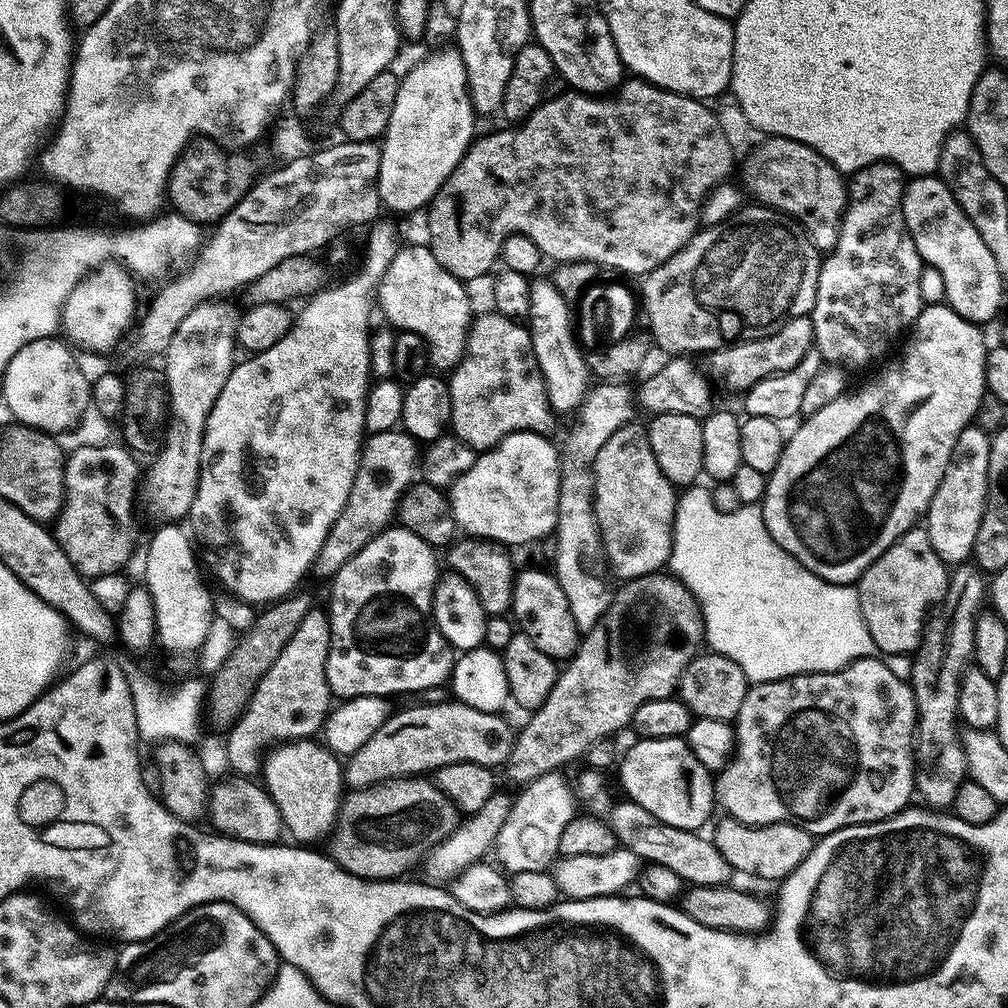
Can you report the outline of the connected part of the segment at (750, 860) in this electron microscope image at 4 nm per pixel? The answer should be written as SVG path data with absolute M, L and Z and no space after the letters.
M731 818L718 820L715 821L716 829L710 832L718 854L722 854L737 873L745 872L760 880L783 880L793 872L798 862L802 862L802 858L806 858L814 843L811 834L793 824L743 824Z

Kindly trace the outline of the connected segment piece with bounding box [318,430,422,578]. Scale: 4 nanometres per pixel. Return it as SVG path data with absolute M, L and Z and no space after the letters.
M403 430L373 432L363 441L360 450L360 465L356 471L354 486L350 486L350 498L346 502L346 506L342 506L342 514L338 514L330 534L326 534L326 542L322 546L318 557L318 569L320 568L320 572L325 578L335 576L336 571L347 560L354 558L354 554L358 554L358 550L362 550L362 546L366 546L366 542L370 542L378 533L383 532L385 528L393 523L401 498L404 497L405 492L412 487L417 479L418 461L421 456L422 452L417 441L413 440Z

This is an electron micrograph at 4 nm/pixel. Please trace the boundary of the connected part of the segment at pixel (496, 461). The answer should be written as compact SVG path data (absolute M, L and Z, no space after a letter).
M512 432L504 436L496 447L481 451L476 461L452 481L447 493L448 504L461 533L491 540L501 546L532 544L555 533L560 463L557 445L552 445L548 439L547 435L538 432Z

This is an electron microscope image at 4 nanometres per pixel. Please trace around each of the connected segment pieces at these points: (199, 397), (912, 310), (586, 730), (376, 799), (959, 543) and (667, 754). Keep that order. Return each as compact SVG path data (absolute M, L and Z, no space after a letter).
M215 298L194 306L174 330L168 348L162 353L162 373L167 388L166 427L162 432L164 445L143 473L142 492L152 499L157 514L165 516L162 518L168 522L179 521L179 516L187 517L192 511L206 418L234 367L232 348L236 341L238 311L226 301Z
M886 163L866 166L862 170L851 173L850 179L847 181L848 208L844 211L844 216L840 220L840 229L838 230L838 238L836 239L835 246L832 247L830 254L823 257L820 273L818 274L818 294L814 298L814 306L810 313L812 325L814 326L814 338L812 339L812 343L815 351L819 352L821 361L841 366L853 364L856 368L864 368L867 364L874 363L900 335L901 339L901 337L911 329L912 323L916 321L918 314L924 309L925 302L918 287L918 278L926 265L924 261L921 260L918 254L918 246L914 246L914 238L906 226L906 218L902 210L905 183L906 177L904 173L901 172L900 167L896 164Z
M661 570L625 580L619 586L621 588L613 591L612 600L596 625L583 633L576 652L559 669L546 702L542 702L542 706L529 715L532 717L525 722L524 729L515 733L514 747L508 755L506 769L516 786L529 784L547 772L563 769L563 764L578 759L603 736L619 728L627 729L638 706L672 696L677 691L680 676L697 655L698 646L702 644L702 621L696 601L681 580Z
M403 776L369 788L351 789L343 797L326 852L352 876L391 880L401 877L411 864L419 865L424 853L446 839L461 820L456 805L431 779Z
M969 426L958 434L946 474L938 482L938 490L926 513L926 527L930 534L930 546L949 566L963 564L972 556L974 542L978 538L978 526L982 526L984 507L988 501L988 463L990 462L990 436L977 426Z
M675 736L657 740L637 739L635 743L620 764L623 795L642 806L642 810L654 814L658 822L666 822L666 826L678 826L678 830L687 832L703 829L703 824L713 819L714 776L702 766L702 762L698 762L698 758L694 758L687 739Z

